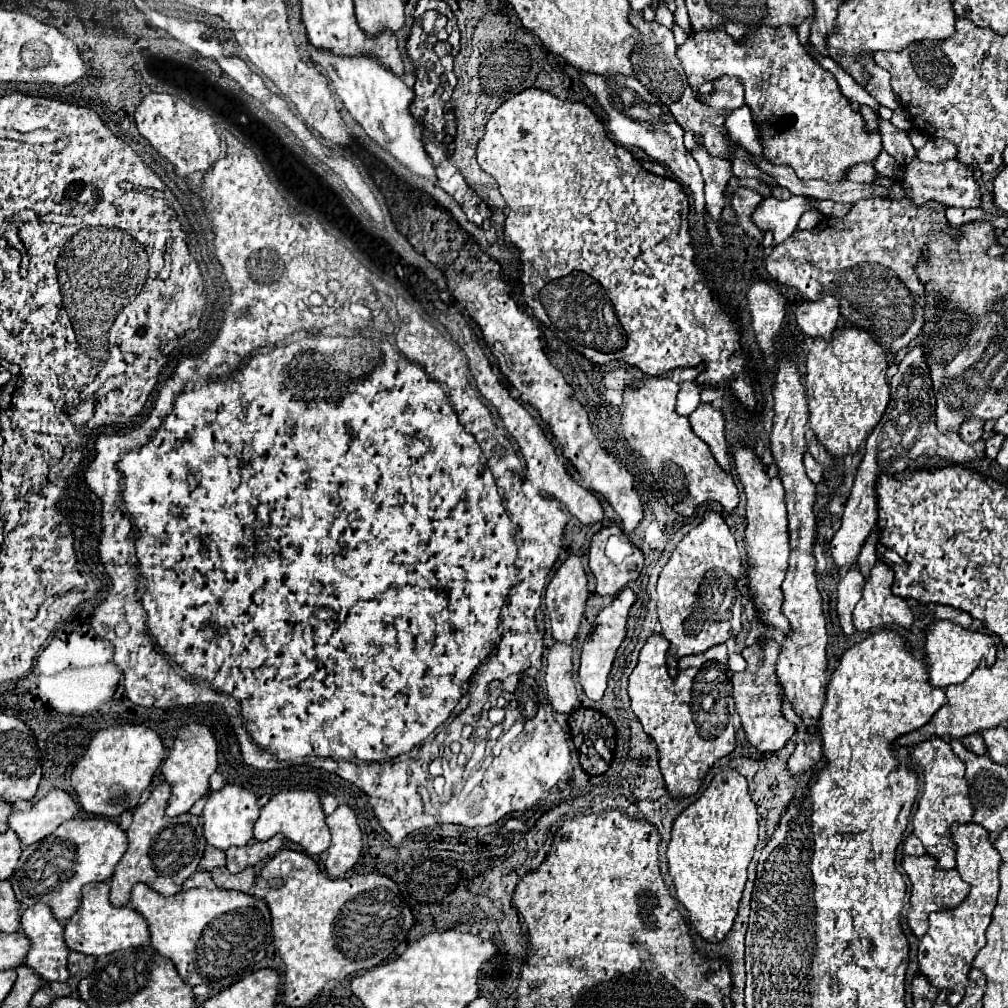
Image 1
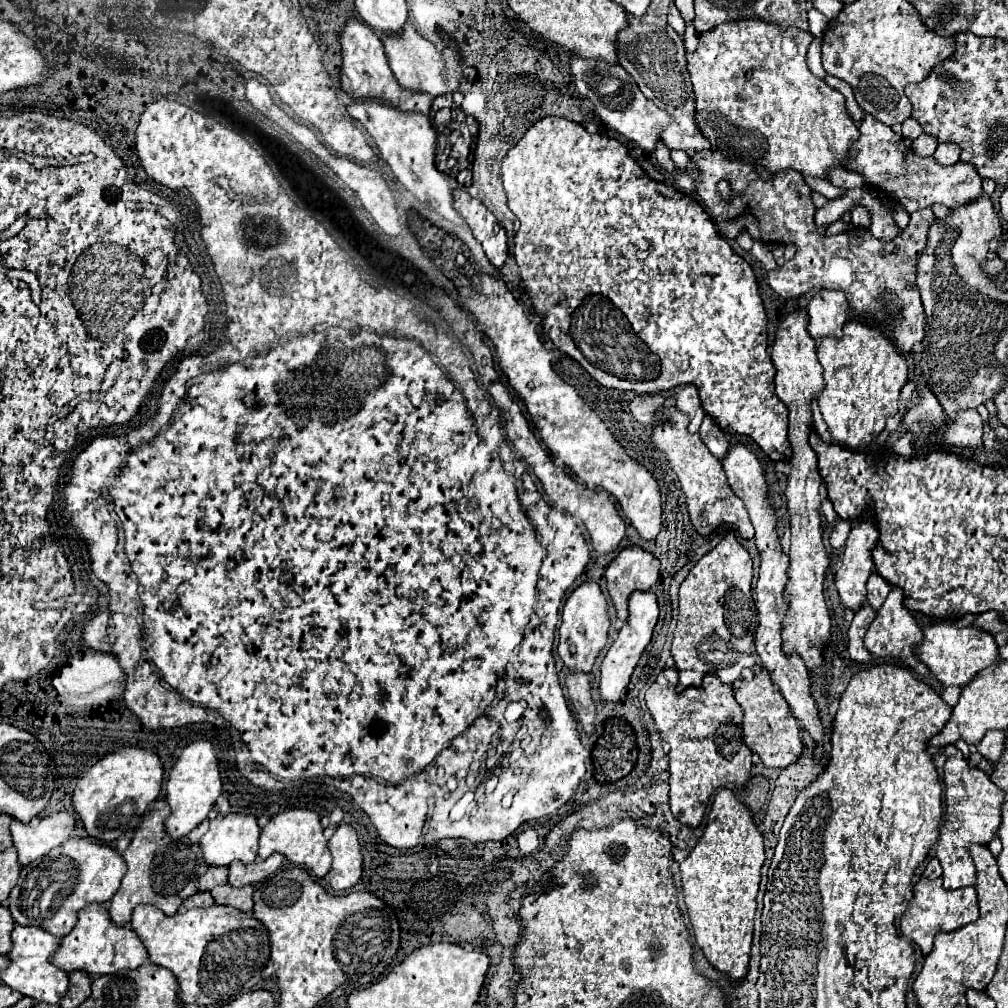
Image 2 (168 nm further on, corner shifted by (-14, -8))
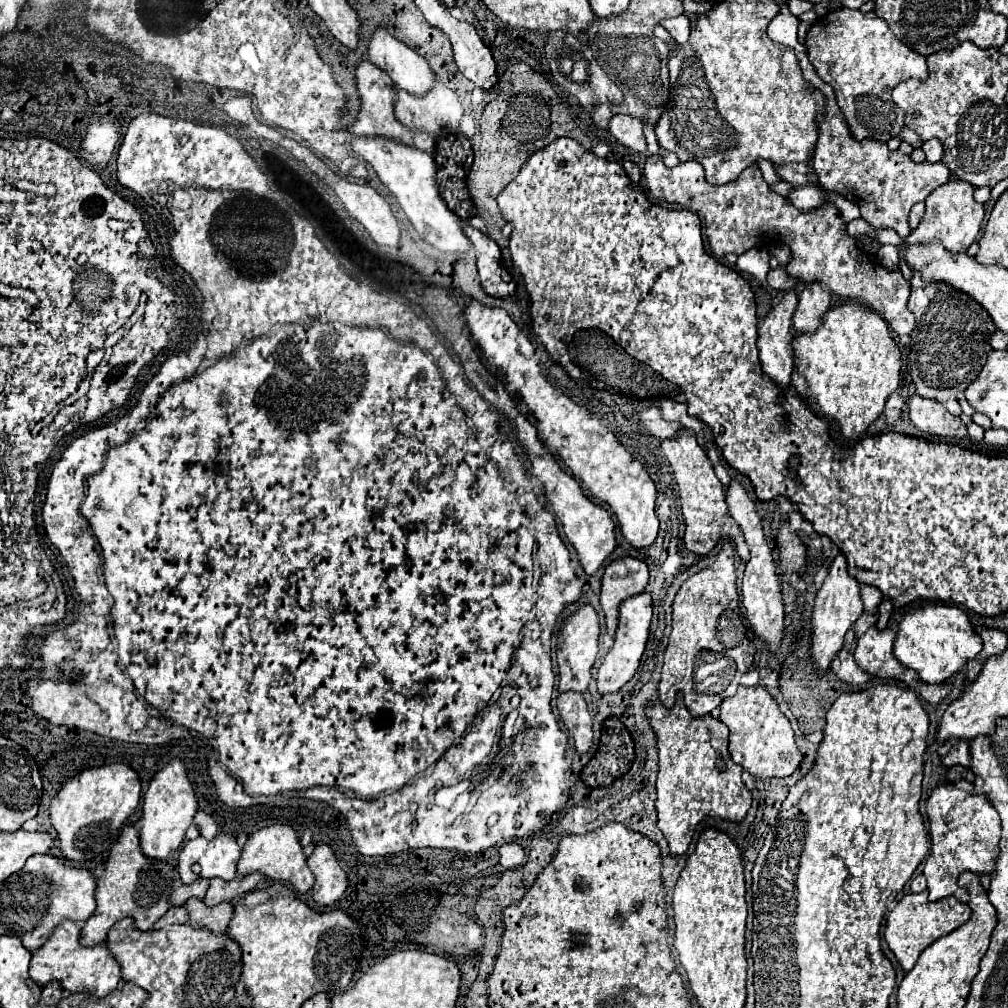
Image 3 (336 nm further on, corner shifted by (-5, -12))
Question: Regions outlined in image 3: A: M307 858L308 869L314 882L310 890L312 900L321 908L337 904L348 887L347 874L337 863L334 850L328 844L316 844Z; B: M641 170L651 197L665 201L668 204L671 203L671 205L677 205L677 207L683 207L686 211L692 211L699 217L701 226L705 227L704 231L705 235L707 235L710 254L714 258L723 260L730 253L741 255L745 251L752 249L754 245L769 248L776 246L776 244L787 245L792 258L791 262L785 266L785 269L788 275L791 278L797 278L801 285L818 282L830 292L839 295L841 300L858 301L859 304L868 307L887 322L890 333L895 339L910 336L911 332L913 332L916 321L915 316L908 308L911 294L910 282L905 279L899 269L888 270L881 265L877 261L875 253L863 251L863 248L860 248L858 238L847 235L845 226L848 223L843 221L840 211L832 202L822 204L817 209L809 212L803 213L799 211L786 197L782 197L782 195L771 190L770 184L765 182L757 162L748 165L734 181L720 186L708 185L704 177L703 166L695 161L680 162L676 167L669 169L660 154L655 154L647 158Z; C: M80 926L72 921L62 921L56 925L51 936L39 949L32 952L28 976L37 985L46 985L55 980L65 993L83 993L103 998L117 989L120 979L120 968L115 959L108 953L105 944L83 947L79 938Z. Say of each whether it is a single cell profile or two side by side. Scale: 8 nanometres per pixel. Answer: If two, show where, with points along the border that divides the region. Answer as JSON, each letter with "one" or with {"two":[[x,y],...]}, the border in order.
{"A":"one","B":"one","C":"one"}

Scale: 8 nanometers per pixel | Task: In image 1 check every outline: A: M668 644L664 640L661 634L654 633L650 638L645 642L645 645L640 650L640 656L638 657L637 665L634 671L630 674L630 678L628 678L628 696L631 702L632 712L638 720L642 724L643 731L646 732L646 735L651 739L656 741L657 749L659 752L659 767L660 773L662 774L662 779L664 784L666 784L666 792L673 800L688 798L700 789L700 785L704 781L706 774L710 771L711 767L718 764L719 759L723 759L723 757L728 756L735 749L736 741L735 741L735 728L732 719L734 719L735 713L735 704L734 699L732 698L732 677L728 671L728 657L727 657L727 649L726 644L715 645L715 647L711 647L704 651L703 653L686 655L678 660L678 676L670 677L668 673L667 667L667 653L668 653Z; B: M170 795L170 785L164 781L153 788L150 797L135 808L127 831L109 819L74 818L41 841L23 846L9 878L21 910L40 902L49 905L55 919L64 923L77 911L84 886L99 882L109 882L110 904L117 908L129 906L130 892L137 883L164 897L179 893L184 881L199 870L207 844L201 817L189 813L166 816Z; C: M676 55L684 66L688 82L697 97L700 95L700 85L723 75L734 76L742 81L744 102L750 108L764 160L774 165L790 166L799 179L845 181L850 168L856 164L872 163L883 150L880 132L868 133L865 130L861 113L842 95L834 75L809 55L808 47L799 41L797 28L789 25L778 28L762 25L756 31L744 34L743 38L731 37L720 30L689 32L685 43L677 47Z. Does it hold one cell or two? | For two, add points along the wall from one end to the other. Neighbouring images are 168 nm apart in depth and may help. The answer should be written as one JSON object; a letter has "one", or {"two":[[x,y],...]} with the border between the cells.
{"A":"one","B":{"two":[[125,831],[126,847],[115,865],[108,879],[109,881]]},"C":"one"}

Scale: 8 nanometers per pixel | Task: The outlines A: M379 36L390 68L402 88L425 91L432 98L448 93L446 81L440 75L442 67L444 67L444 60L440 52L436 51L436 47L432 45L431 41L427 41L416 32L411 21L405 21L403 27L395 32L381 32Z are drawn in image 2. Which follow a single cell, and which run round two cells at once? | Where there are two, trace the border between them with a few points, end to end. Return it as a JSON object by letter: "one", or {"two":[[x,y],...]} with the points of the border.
{"A":"one"}

